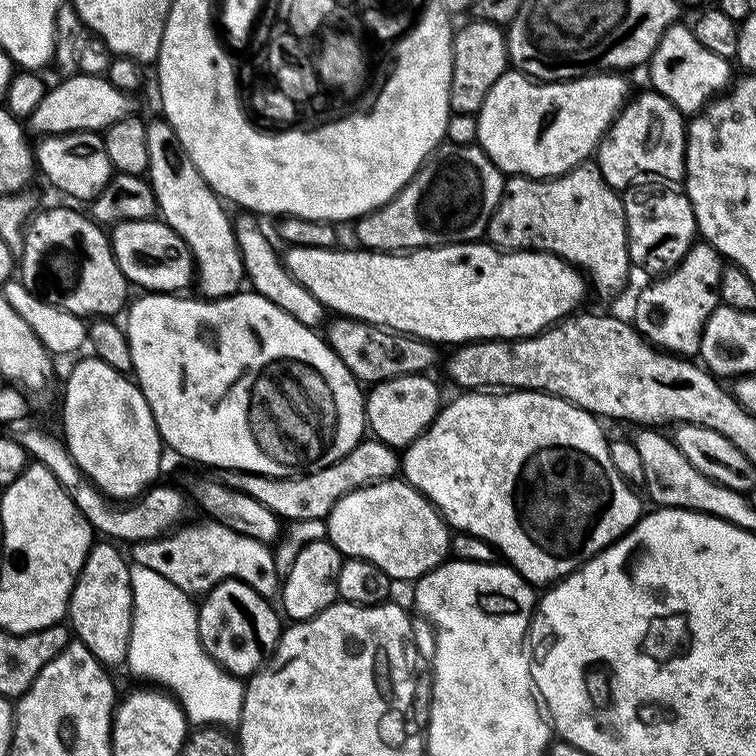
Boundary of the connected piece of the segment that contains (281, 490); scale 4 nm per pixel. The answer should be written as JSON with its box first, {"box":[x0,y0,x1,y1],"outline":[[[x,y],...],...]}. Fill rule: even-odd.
{"box":[224,438,400,522],"outline":[[[366,438],[356,444],[338,462],[320,468],[316,472],[305,473],[300,477],[269,477],[254,475],[252,472],[230,470],[225,473],[224,481],[232,488],[242,490],[243,493],[250,494],[252,498],[257,498],[281,519],[293,522],[325,519],[338,498],[354,489],[363,488],[368,483],[391,479],[399,468],[400,458],[395,449],[375,438]]]}

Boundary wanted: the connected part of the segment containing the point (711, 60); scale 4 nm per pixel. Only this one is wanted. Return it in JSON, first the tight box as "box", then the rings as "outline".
{"box":[646,22,733,114],"outline":[[[677,22],[662,34],[651,60],[646,65],[651,87],[662,94],[679,112],[696,114],[717,94],[723,93],[733,79],[733,65],[718,54],[710,54],[702,42],[692,33],[691,27]]]}

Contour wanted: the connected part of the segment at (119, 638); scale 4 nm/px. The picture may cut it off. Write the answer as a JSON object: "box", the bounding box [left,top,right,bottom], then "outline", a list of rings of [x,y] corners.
{"box":[66,542,132,670],"outline":[[[112,542],[93,543],[76,580],[66,617],[75,639],[81,640],[86,650],[90,650],[90,654],[109,670],[115,670],[127,661],[132,633],[130,564],[125,553],[123,556],[116,548],[119,547]]]}

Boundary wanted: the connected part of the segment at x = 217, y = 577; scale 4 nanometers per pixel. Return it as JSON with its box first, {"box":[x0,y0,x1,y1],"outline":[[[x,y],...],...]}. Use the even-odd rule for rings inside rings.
{"box":[131,523,282,598],"outline":[[[185,523],[169,532],[167,536],[131,545],[131,563],[141,564],[146,566],[146,570],[162,574],[162,578],[174,582],[174,586],[189,594],[208,592],[223,580],[241,580],[246,582],[246,586],[258,590],[258,594],[269,598],[279,593],[282,572],[281,569],[276,569],[276,560],[272,557],[273,549],[269,545],[254,538],[246,538],[246,534],[238,534],[221,524],[203,523]]]}

